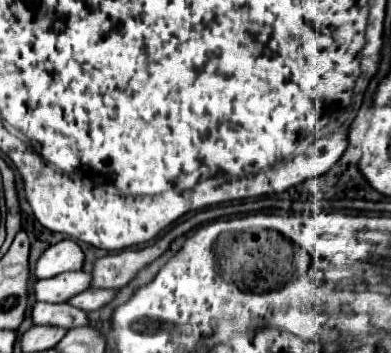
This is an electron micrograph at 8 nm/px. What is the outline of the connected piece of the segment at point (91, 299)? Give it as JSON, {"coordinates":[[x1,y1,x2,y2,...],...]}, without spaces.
{"coordinates":[[88,288,86,292,72,298,70,304,78,306,86,312,92,312,92,310,98,310,98,308,106,306,108,302,112,302,116,298,116,294,118,294,116,288,108,288,108,290,106,288]]}

